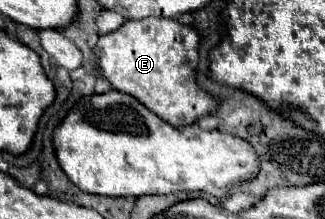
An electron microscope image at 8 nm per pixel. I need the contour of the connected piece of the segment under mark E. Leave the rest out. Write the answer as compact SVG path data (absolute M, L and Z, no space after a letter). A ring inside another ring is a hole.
M170 18L126 20L118 30L98 38L94 46L94 54L98 58L100 76L108 80L114 90L140 100L140 104L148 106L150 112L156 112L156 116L160 116L166 124L184 126L184 124L192 124L198 116L210 114L216 108L216 100L208 92L200 90L200 86L194 80L194 70L198 62L198 40L200 34L192 26L182 26Z

